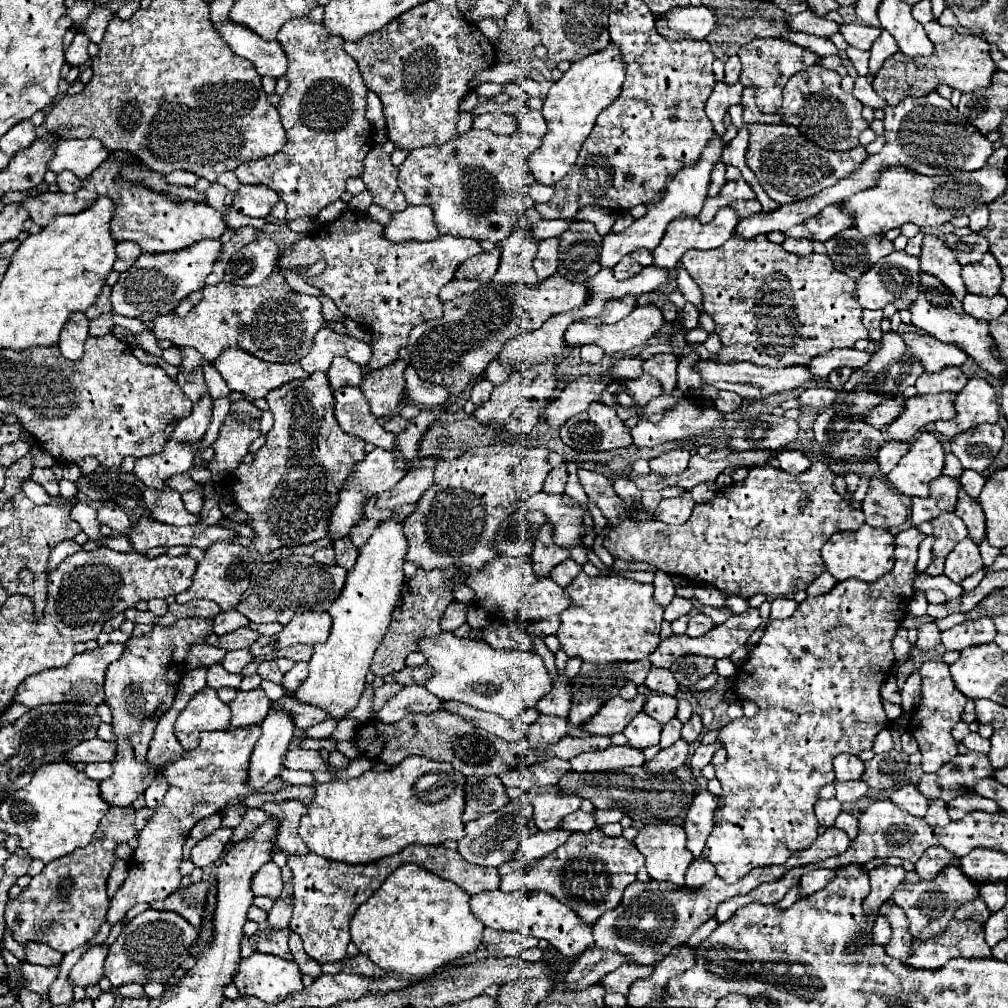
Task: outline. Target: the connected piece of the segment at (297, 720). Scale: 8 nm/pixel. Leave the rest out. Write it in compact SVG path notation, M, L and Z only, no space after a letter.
M281 698L281 700L275 700L271 704L271 710L283 710L283 708L289 710L289 714L293 718L293 726L299 732L305 732L309 726L325 720L325 712L323 710L317 710L315 706L299 704L299 702L291 700L291 698Z

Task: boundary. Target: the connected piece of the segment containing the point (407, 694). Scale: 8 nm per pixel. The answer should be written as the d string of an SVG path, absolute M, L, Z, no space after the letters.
M407 686L401 688L379 712L377 712L377 720L385 722L385 724L395 724L399 720L403 720L409 714L415 712L435 712L441 708L441 700L433 694L429 694L423 686Z

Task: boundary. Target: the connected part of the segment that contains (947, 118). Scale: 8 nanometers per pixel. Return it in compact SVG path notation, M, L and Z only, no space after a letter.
M931 92L923 98L905 98L897 106L885 106L885 146L881 152L869 156L863 166L859 166L853 174L847 178L841 178L841 182L821 190L819 194L805 198L801 202L791 202L787 206L779 206L775 212L769 214L753 214L749 218L739 220L737 234L745 240L755 238L757 234L769 234L773 230L787 232L791 226L803 224L809 218L813 218L817 212L821 212L829 204L839 204L849 200L857 190L867 190L867 186L877 186L877 174L889 166L905 166L913 172L925 174L925 176L941 176L949 174L953 170L979 170L987 164L987 158L993 152L993 144L979 134L977 128L969 126L969 122L959 114L957 108L951 106L949 100L939 96L937 92Z

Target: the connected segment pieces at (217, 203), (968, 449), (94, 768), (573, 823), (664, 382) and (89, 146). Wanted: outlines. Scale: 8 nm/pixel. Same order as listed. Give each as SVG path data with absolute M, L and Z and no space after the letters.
M213 182L213 184L209 186L209 190L207 190L209 206L213 206L213 208L219 210L219 212L223 212L223 198L225 198L225 194L227 194L227 188L221 186L219 182Z
M981 424L973 430L951 438L951 452L959 458L963 468L983 472L995 460L1003 444L1003 428L999 424Z
M101 762L101 764L87 764L85 766L85 774L89 776L89 778L95 778L95 780L105 780L105 778L109 778L109 774L111 774L111 764L107 764L107 762Z
M577 810L577 812L569 814L565 818L565 822L561 822L559 828L573 830L573 832L589 832L591 828L595 828L595 820L593 820L593 814L585 814L583 810Z
M659 354L645 360L643 364L645 372L655 376L661 382L663 392L671 392L675 386L675 366L677 366L675 360L677 360L675 354Z
M97 138L87 140L61 140L55 150L53 162L49 162L49 170L55 174L69 170L77 178L85 180L93 170L97 170L105 160L109 160L111 150L107 150Z

